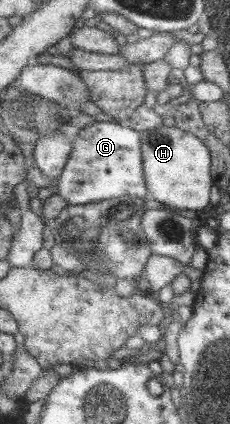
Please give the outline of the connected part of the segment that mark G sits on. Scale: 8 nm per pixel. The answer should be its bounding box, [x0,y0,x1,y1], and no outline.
[58,120,147,205]

